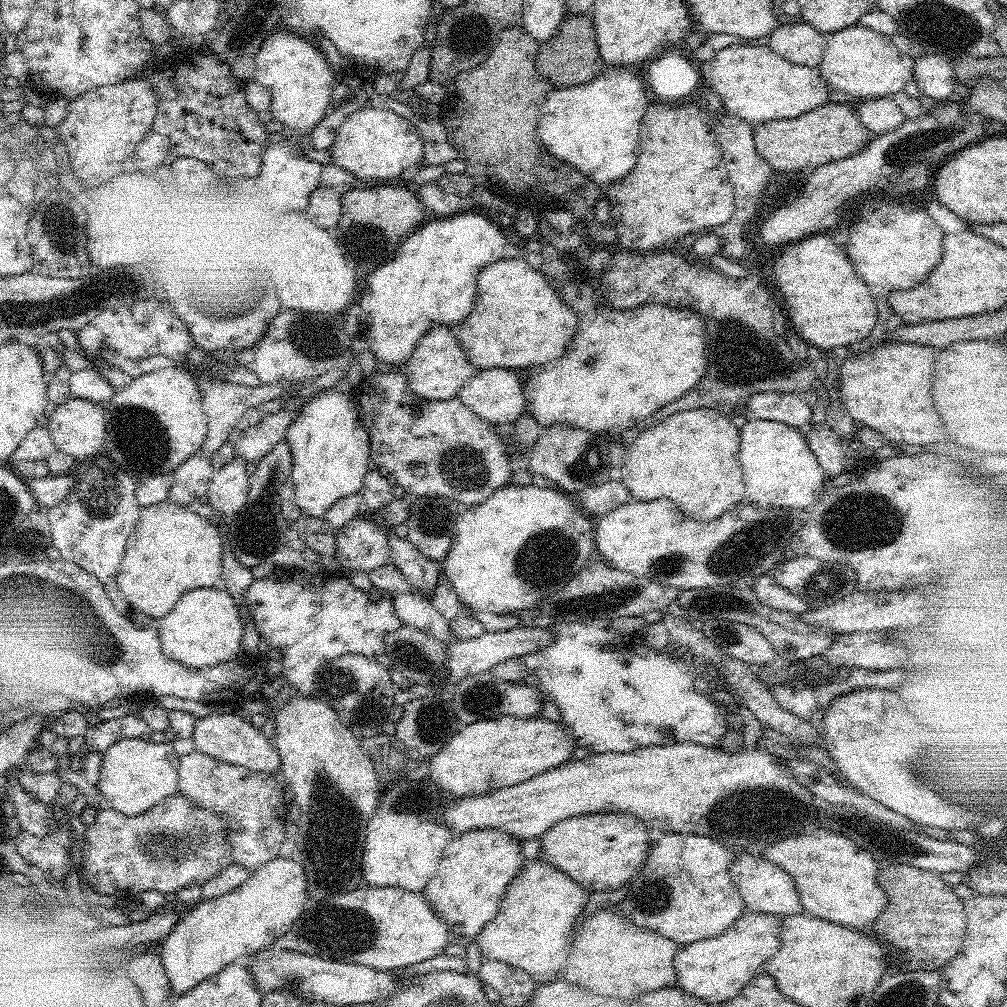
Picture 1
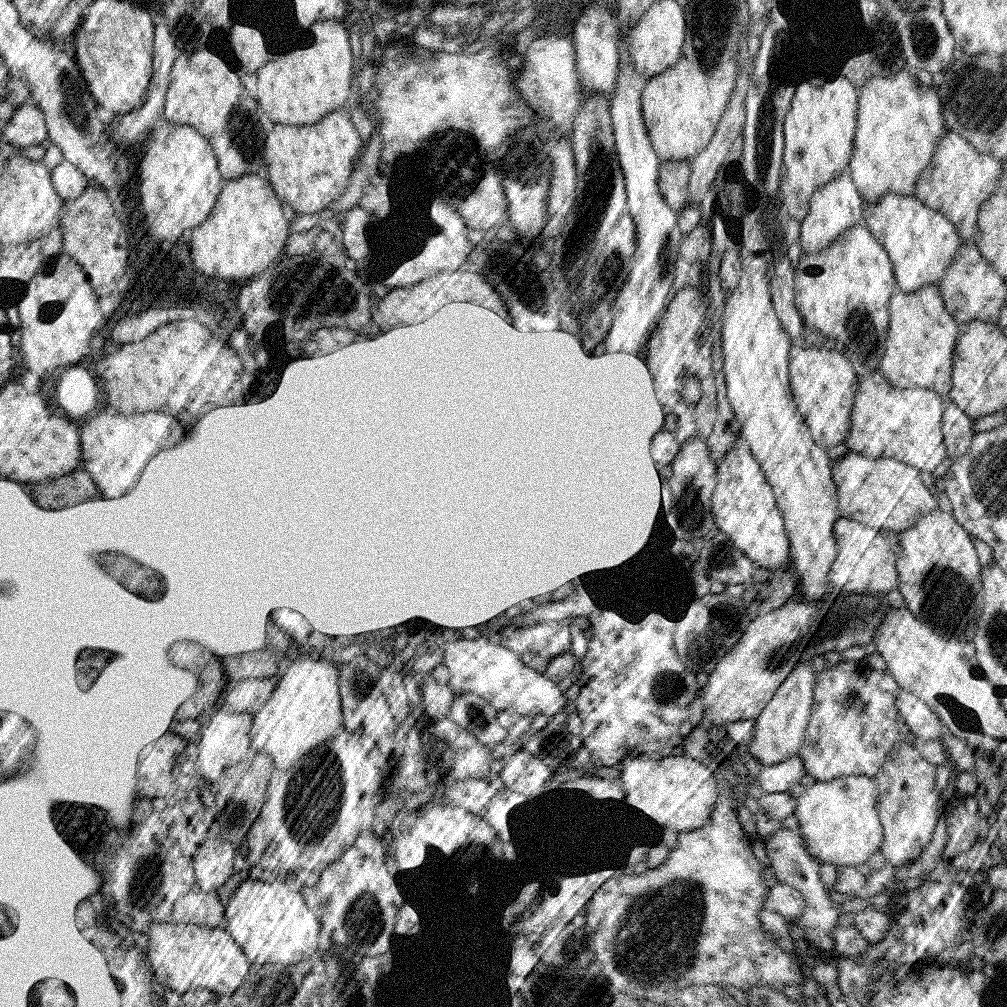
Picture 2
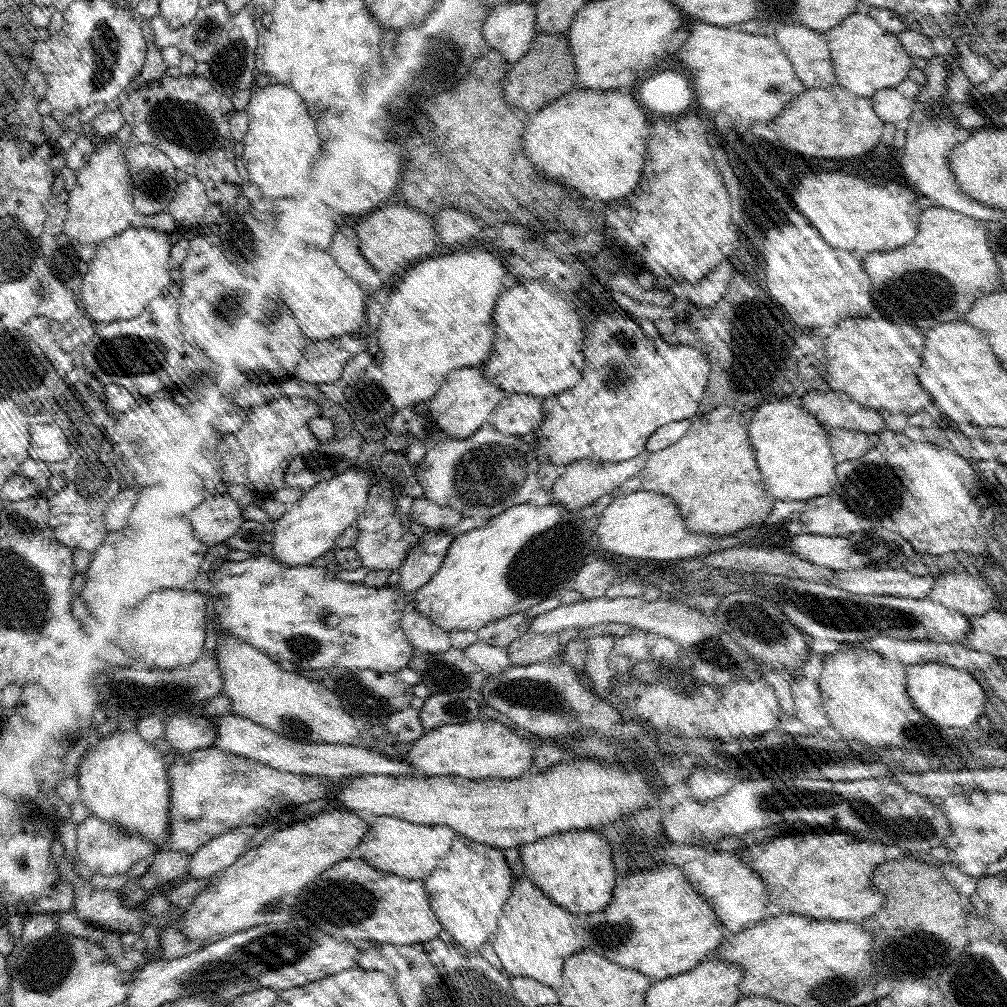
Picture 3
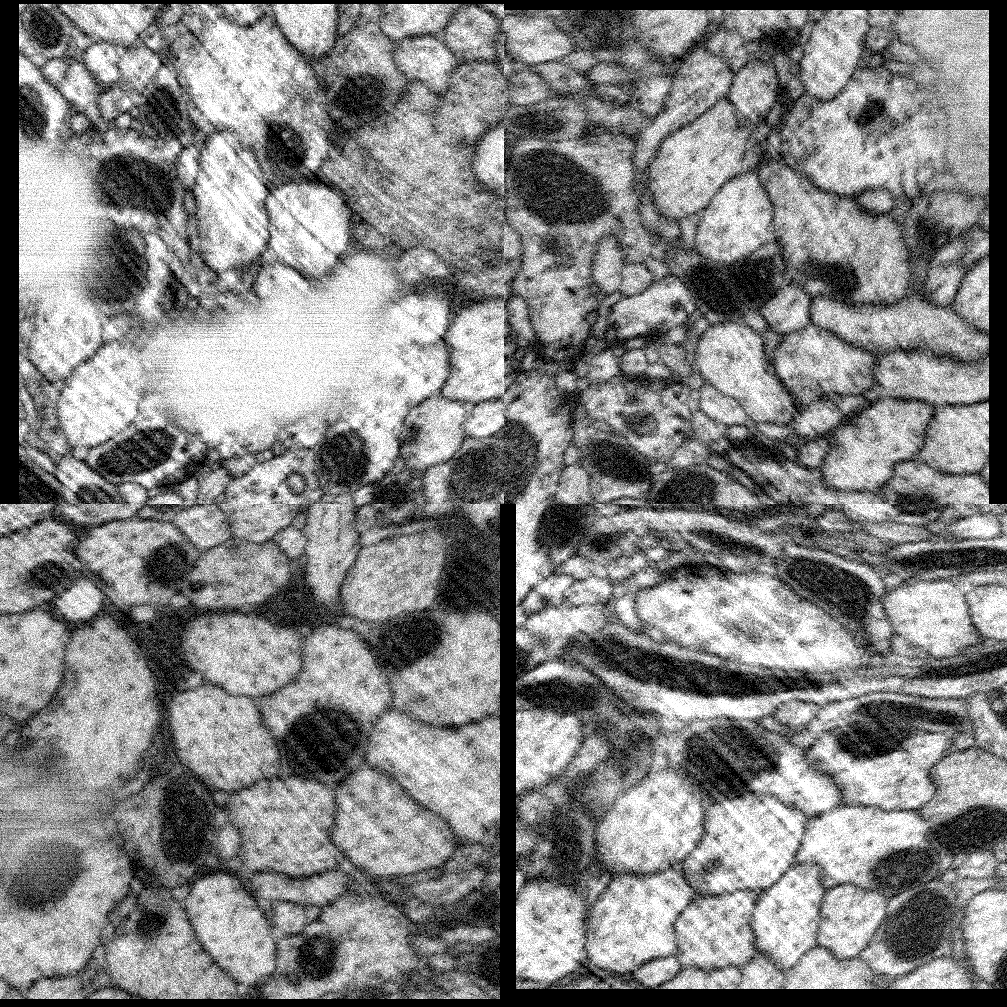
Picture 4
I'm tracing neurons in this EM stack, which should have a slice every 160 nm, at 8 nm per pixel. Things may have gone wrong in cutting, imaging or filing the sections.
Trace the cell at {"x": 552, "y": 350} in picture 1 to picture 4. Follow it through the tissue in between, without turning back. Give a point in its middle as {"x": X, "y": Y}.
{"x": 496, "y": 351}

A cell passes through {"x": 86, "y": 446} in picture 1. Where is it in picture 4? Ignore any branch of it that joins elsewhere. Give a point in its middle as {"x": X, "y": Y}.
{"x": 537, "y": 43}

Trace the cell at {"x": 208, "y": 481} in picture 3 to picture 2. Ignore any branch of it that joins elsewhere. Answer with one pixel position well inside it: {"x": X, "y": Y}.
{"x": 475, "y": 795}

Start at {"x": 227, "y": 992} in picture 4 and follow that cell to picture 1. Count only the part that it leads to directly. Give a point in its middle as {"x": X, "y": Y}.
{"x": 692, "y": 458}

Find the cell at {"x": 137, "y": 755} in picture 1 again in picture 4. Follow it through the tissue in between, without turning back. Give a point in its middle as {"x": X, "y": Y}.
{"x": 733, "y": 357}

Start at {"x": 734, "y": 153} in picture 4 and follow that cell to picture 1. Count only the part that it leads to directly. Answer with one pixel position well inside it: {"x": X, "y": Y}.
{"x": 172, "y": 550}

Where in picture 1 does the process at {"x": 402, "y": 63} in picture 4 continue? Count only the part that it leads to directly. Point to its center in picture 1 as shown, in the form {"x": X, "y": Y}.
{"x": 545, "y": 9}

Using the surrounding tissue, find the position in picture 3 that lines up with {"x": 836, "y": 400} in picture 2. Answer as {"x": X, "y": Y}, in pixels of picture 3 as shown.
{"x": 570, "y": 875}

